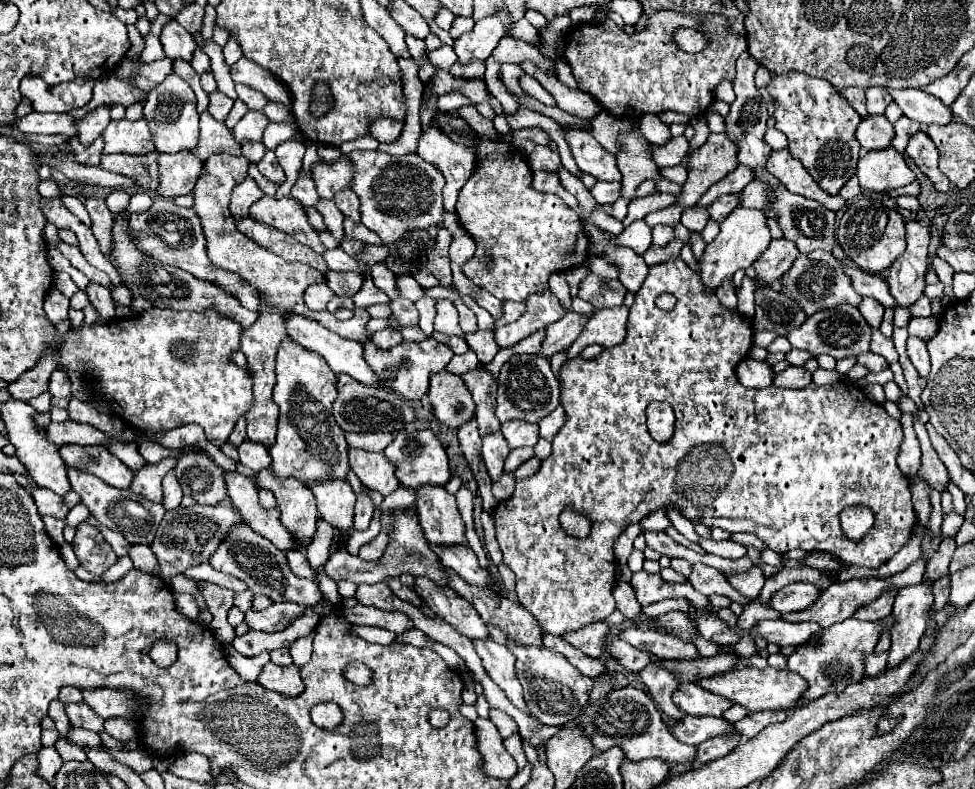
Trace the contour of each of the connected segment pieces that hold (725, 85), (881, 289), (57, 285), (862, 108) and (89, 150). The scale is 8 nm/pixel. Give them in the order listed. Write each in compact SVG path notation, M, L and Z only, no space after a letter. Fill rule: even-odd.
M722 81L716 87L716 99L726 101L726 103L732 103L734 101L734 91L732 91L732 83L730 81Z
M846 263L840 265L842 271L846 273L846 277L850 277L852 281L852 287L858 295L862 297L874 297L876 301L880 301L884 307L894 307L894 297L890 297L888 293L888 285L880 279L880 275L872 275L872 273L866 273L862 269L856 269L856 267L850 267Z
M62 273L54 277L54 289L58 289L60 293L64 293L66 297L72 297L76 291L80 291L78 285L70 279L70 275L62 275Z
M848 87L844 89L842 93L846 97L846 101L854 107L854 111L860 115L860 117L866 117L868 111L866 111L866 97L864 97L864 91L858 89L858 87Z
M78 137L70 139L70 145L74 149L74 157L78 159L78 163L82 165L92 165L96 167L100 163L100 157L102 157L102 145L104 141L98 137L90 147L82 147L82 143L78 141Z

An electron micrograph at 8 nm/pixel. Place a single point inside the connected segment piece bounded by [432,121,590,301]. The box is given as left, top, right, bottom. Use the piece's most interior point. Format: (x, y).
(531, 234)

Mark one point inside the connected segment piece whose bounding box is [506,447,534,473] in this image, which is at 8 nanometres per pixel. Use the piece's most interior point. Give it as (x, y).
(518, 456)

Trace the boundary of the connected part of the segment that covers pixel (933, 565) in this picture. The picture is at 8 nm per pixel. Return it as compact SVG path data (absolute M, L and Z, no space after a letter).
M946 539L940 543L940 551L928 561L928 569L924 573L923 581L936 581L944 575L948 575L948 565L950 565L950 559L954 555L954 549L956 549L954 539Z

